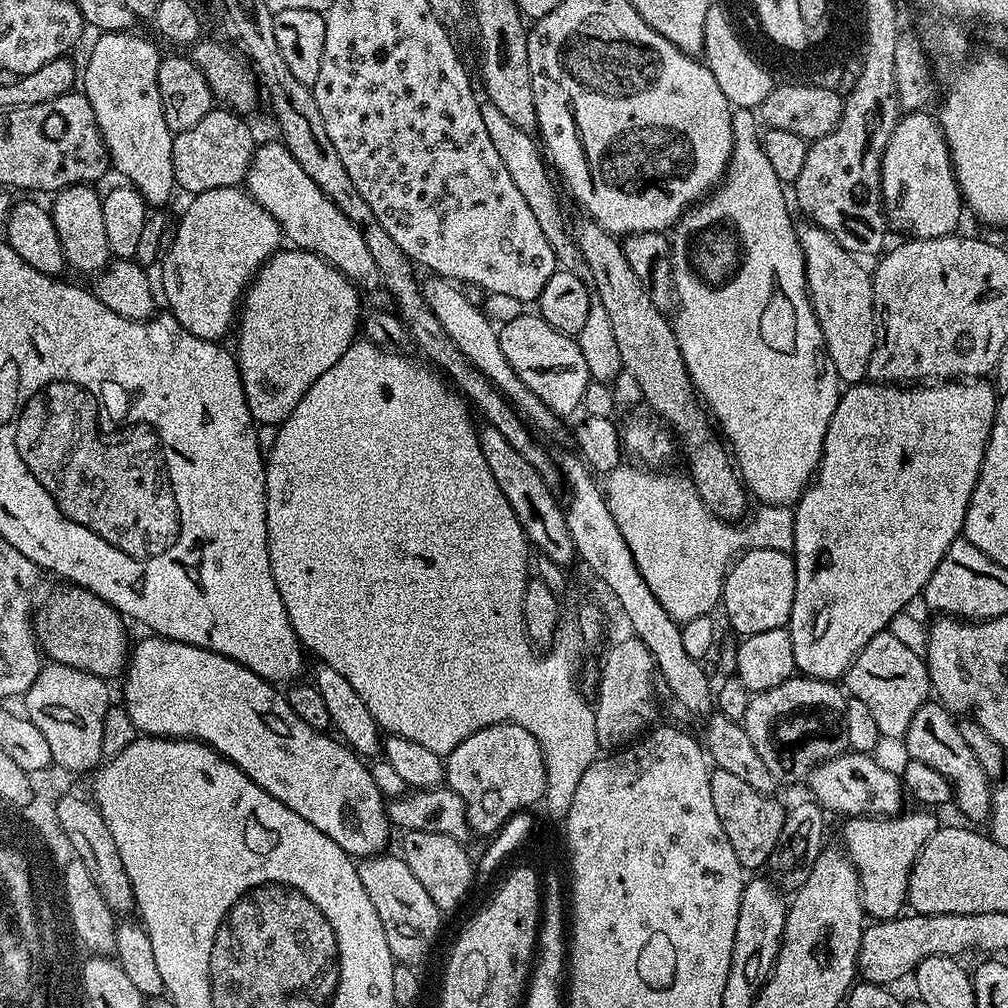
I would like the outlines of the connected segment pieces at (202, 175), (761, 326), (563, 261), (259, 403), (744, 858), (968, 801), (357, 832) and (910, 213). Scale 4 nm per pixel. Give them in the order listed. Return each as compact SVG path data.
M216 106L210 114L206 114L206 118L190 126L190 130L173 135L172 161L179 191L195 194L219 188L235 188L245 183L258 140L252 137L252 128L244 120L247 119L241 113Z
M740 110L733 115L733 146L728 171L725 172L723 180L707 196L693 204L671 229L670 257L672 286L675 289L674 311L676 310L676 316L671 317L671 322L674 334L678 338L678 346L682 350L688 376L692 379L693 389L697 397L706 405L707 411L714 417L734 457L734 463L740 473L740 479L744 481L745 489L755 499L757 496L757 501L764 504L792 506L812 483L816 471L820 468L826 430L830 426L830 418L834 418L834 410L840 401L842 382L838 378L838 370L834 370L834 362L830 362L830 354L824 341L824 331L818 326L818 318L812 309L800 233L797 225L792 225L792 212L788 209L787 198L784 197L786 184L778 178L778 174L774 174L774 166L770 166L770 158L766 158L762 132L759 127L756 129L755 119L757 120L757 117L748 110Z
M487 100L483 101L480 109L482 110L482 120L486 125L486 130L489 131L490 142L493 143L498 154L501 155L502 162L505 163L506 168L510 171L510 176L514 179L514 184L521 191L527 205L534 213L534 218L538 221L538 226L541 227L547 241L550 242L551 248L555 252L557 265L563 271L579 273L585 271L586 266L581 250L577 247L575 239L566 232L564 216L554 186L548 178L546 166L542 160L544 156L539 145L534 144L535 139L529 133L520 130L518 126L514 126L512 122L507 121L493 103Z
M287 250L275 252L261 266L259 272L253 276L252 283L248 286L248 291L244 293L242 307L238 313L238 327L234 332L234 337L236 336L236 348L234 347L236 365L240 367L240 377L246 394L248 409L257 425L274 424L279 426L283 424L294 410L294 406L298 406L298 402L302 402L306 390L310 390L310 386L314 386L314 382L318 382L318 378L322 378L322 374L326 374L326 370L330 370L330 366L334 366L334 362L338 362L338 358L342 358L342 354L346 354L346 350L357 339L358 329L362 324L362 315L360 316L361 293L358 291L357 285L352 283L335 265L328 263L327 260L315 254L315 252L290 251L292 252L287 252Z
M716 768L710 778L710 795L714 797L714 811L718 814L718 822L722 822L722 830L726 830L726 838L730 838L730 846L734 846L734 854L738 854L738 862L745 870L760 868L772 859L772 852L778 846L782 826L784 825L785 805L776 801L775 795L767 796L742 778L730 774L730 770Z
M926 703L918 710L918 714L914 714L914 718L910 718L910 726L902 737L902 745L908 751L908 760L926 762L930 770L938 770L938 774L951 782L955 807L960 807L970 819L984 822L989 819L992 810L993 789L990 786L988 788L990 779L978 764L974 751L966 746L957 721L957 717L943 704Z
M148 634L145 637L145 640L137 648L135 645L131 649L126 675L123 677L123 680L125 680L122 706L130 714L130 720L136 724L137 733L146 736L171 736L173 738L200 740L204 744L210 745L220 755L227 757L232 764L239 766L254 783L262 786L262 790L266 790L274 798L278 798L278 802L282 802L290 810L294 810L294 814L306 818L306 822L310 822L310 826L322 830L322 834L326 834L326 838L338 842L338 846L342 846L342 850L353 858L379 856L387 849L384 847L388 844L390 821L385 796L379 792L378 786L374 784L374 778L371 777L369 772L369 765L357 753L353 752L347 744L341 742L335 735L328 732L319 732L311 728L306 722L302 722L302 718L298 718L298 714L294 714L294 710L290 710L287 695L277 685L268 683L258 674L251 672L246 666L242 666L222 654L199 648L193 644L183 644L177 640L170 640L155 634Z
M912 112L901 115L882 156L880 198L884 218L908 238L925 240L951 236L960 224L962 197L956 187L952 162L944 143L944 129L935 115Z

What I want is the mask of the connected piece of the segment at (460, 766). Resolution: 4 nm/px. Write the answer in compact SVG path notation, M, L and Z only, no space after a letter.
M495 724L486 726L466 742L458 742L446 757L446 784L452 788L466 806L468 827L473 833L482 832L495 835L516 812L531 809L531 804L539 805L548 791L548 767L544 764L544 751L534 734L517 724Z

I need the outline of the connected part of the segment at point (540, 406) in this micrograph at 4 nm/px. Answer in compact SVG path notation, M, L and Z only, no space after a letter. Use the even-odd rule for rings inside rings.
M435 274L429 275L427 278L429 280L424 280L422 284L425 302L429 304L434 316L441 322L442 328L454 344L482 374L500 388L500 391L529 421L534 424L536 422L537 429L540 427L544 432L558 431L561 417L549 409L546 402L538 394L534 394L534 390L530 390L530 386L526 386L526 382L522 382L522 378L518 378L518 374L514 372L514 366L510 366L510 362L506 360L506 354L502 354L502 342L497 325L494 326L488 321L487 314L463 292L463 290L465 291L463 287Z

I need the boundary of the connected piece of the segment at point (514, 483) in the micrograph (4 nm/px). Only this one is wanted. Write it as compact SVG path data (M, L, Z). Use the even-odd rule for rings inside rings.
M484 426L479 429L479 434L482 452L486 454L486 462L490 466L490 474L494 474L494 482L498 482L502 494L510 502L529 545L535 551L537 548L537 553L543 554L554 563L568 566L571 560L577 559L576 543L570 536L570 526L566 526L561 501L559 504L552 493L555 491L544 481L542 474L538 474L538 470L534 470L534 466L530 466L530 462L526 462L526 458L522 458L522 454L518 454L518 450L514 450L514 446L506 442L506 438L502 438L498 430Z

